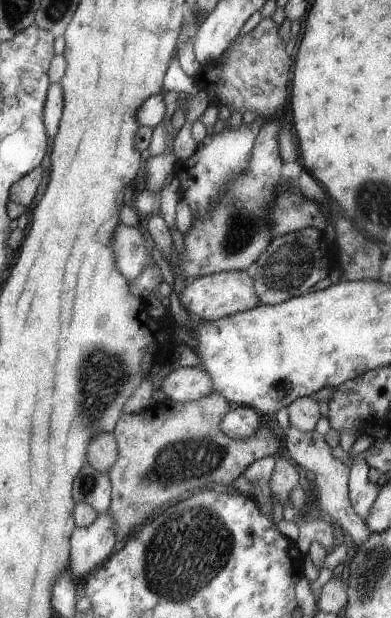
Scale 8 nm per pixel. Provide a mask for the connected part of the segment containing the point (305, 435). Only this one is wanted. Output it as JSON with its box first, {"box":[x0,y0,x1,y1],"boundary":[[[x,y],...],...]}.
{"box":[284,425,371,546],"boundary":[[[286,425],[285,434],[284,443],[291,461],[298,468],[302,467],[315,476],[313,483],[315,485],[314,504],[318,504],[322,513],[332,517],[342,530],[349,534],[348,537],[352,540],[352,545],[362,546],[370,538],[371,532],[352,506],[350,491],[348,490],[351,468],[334,458],[332,449],[326,443],[325,436],[318,434],[316,431],[300,432],[292,425]]]}

